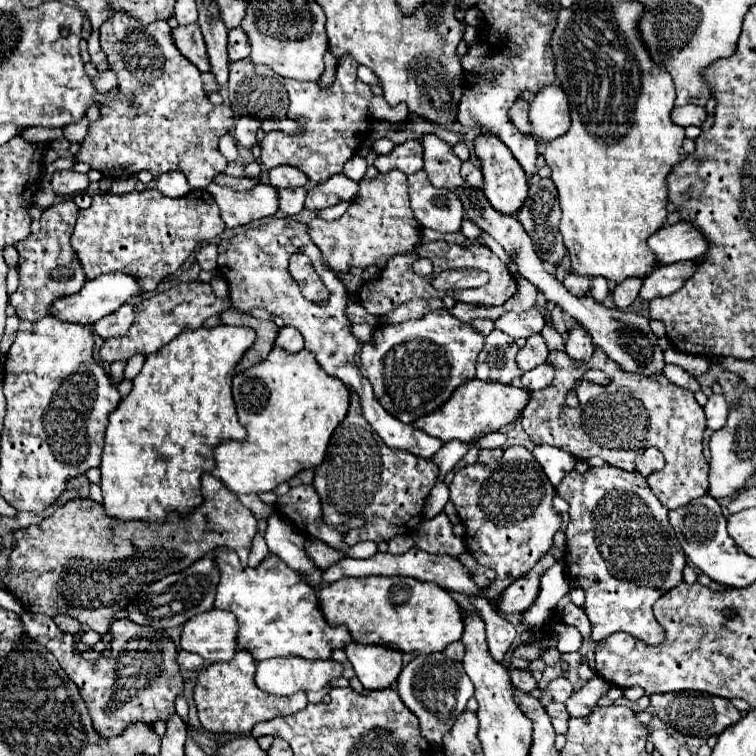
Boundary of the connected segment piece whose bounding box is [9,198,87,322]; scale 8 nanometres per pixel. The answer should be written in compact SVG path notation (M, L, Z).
M71 198L61 200L53 206L49 206L41 216L41 228L39 232L33 232L29 238L17 242L19 252L19 288L15 294L9 296L9 304L15 308L17 316L21 320L37 322L49 314L49 306L53 300L75 294L85 284L85 272L81 268L81 262L77 260L75 250L69 244L69 238L73 234L75 222L77 222L79 208Z

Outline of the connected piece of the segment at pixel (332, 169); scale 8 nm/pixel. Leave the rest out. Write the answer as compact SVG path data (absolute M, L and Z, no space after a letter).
M349 56L339 60L335 84L327 90L319 88L317 82L299 82L299 80L285 80L285 88L289 94L289 110L287 118L297 120L303 126L303 132L297 136L277 134L275 144L273 136L265 134L261 140L261 164L265 168L275 168L281 164L289 164L299 168L313 180L321 184L335 174L343 172L343 164L355 156L357 146L361 144L361 136L367 136L367 104L373 98L371 88L357 78L357 62Z

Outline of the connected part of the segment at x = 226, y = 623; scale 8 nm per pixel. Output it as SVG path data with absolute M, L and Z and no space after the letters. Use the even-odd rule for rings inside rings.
M209 610L185 622L181 648L209 662L229 662L237 652L237 618L227 610Z

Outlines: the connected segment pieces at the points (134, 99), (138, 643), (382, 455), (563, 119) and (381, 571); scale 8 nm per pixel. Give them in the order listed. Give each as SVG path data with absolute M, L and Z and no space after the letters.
M121 10L113 12L101 26L101 50L119 78L119 96L99 104L101 118L97 122L89 122L87 136L77 154L79 160L91 164L91 168L99 170L107 178L131 176L141 170L147 170L159 178L169 170L181 170L191 188L207 188L213 182L213 176L221 174L227 166L217 142L231 130L235 114L225 104L215 106L209 102L203 92L201 72L185 56L181 56L181 52L177 52L171 38L171 26L165 20L143 26Z
M25 612L21 620L25 636L43 644L59 660L69 680L79 688L79 694L89 708L93 728L97 728L101 738L121 736L121 732L135 722L153 726L157 720L167 720L175 712L175 698L183 694L183 680L177 666L177 648L163 632L133 624L127 618L115 620L111 624L111 644L101 658L91 664L71 650L71 634L59 632L53 618Z
M351 390L351 406L345 420L331 436L325 460L315 468L313 488L321 498L323 520L329 526L361 516L369 522L345 536L349 546L373 540L387 542L399 534L413 534L423 520L425 500L437 480L439 468L433 460L419 460L409 452L391 450L363 418L357 394Z
M557 84L541 88L531 100L529 118L533 124L533 132L543 140L551 142L553 138L565 134L569 130L569 100L563 94L563 88Z
M411 548L409 552L401 554L401 556L393 556L393 554L375 554L369 560L355 560L355 558L345 558L339 564L335 564L333 568L327 569L323 573L323 581L331 584L345 576L409 576L415 580L427 580L427 582L435 582L445 590L451 592L459 592L463 596L485 596L483 588L477 586L471 578L471 572L457 560L451 556L435 556L435 554L427 554L419 548Z

